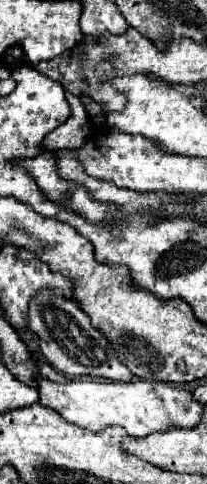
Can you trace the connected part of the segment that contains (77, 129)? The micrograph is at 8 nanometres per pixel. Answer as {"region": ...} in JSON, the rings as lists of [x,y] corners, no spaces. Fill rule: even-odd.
{"region":[[[64,89],[64,95],[70,103],[72,115],[68,117],[68,121],[60,127],[56,127],[52,133],[48,133],[42,141],[42,149],[46,151],[58,151],[58,149],[76,149],[86,141],[86,131],[88,131],[88,113],[82,105],[82,101],[70,93],[68,89]]]}

